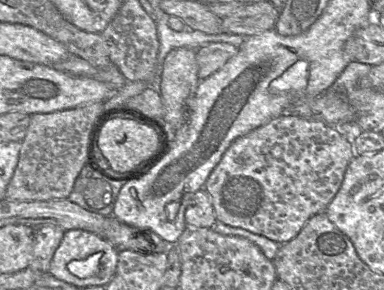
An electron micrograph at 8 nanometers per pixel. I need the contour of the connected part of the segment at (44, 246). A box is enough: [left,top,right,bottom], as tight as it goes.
[29,224,66,273]

